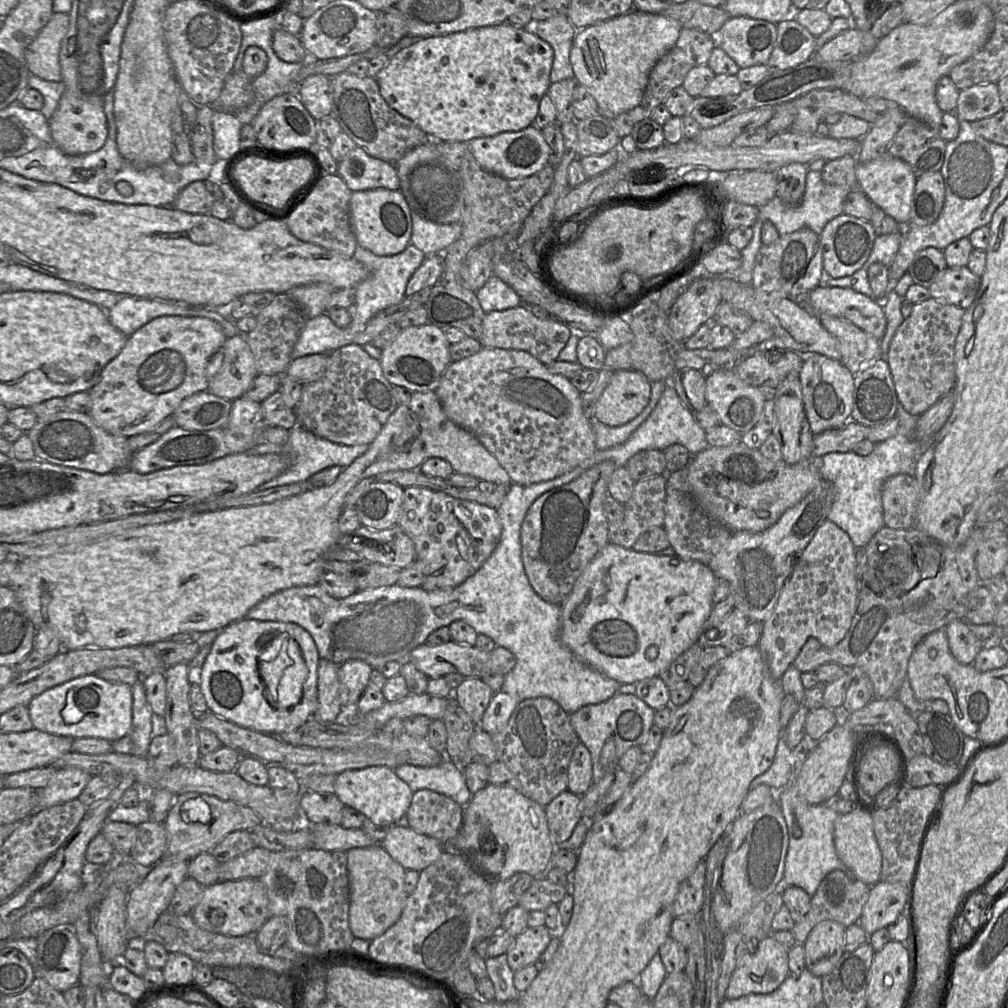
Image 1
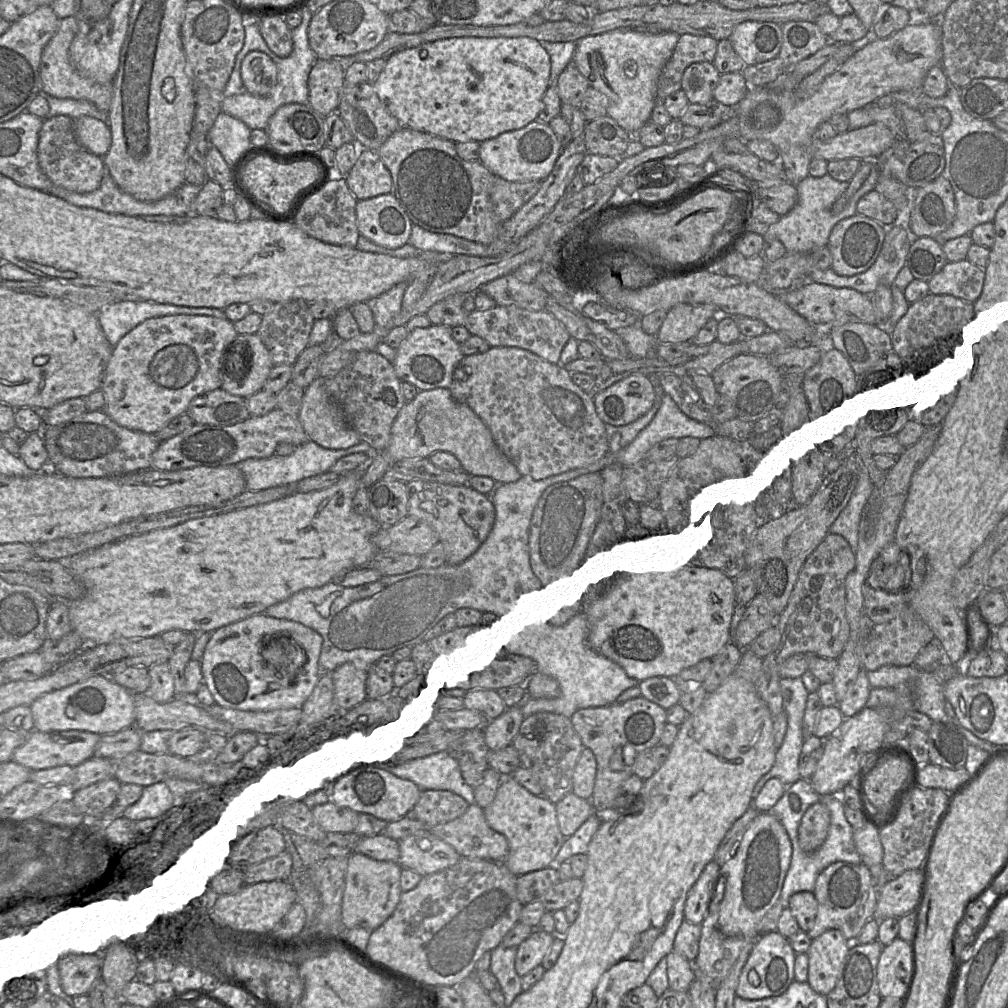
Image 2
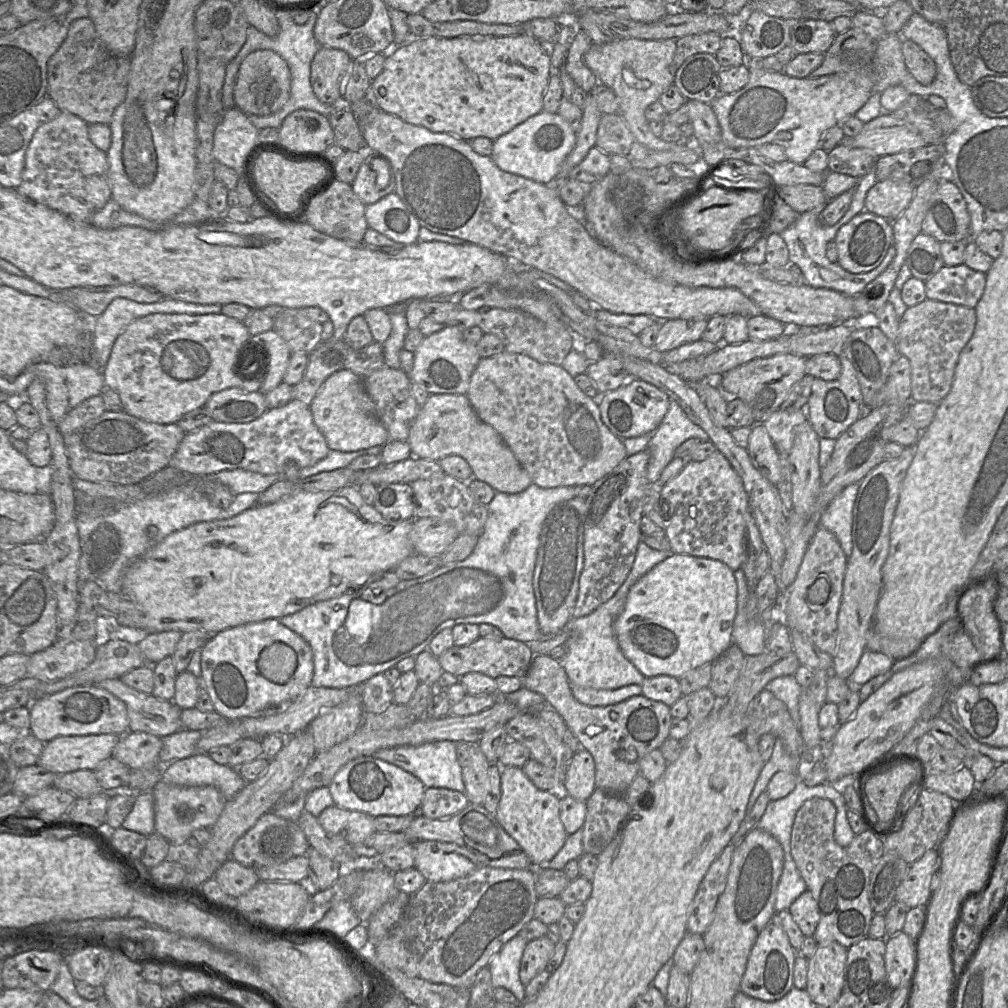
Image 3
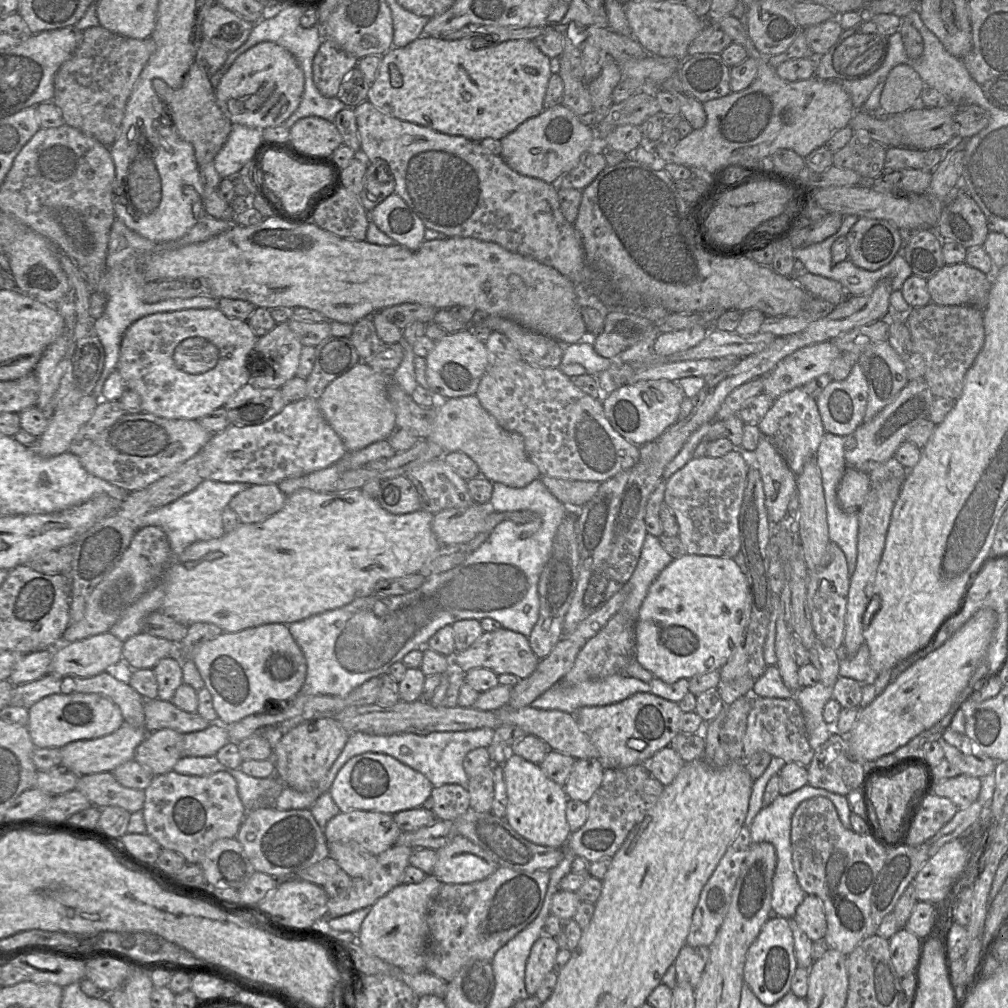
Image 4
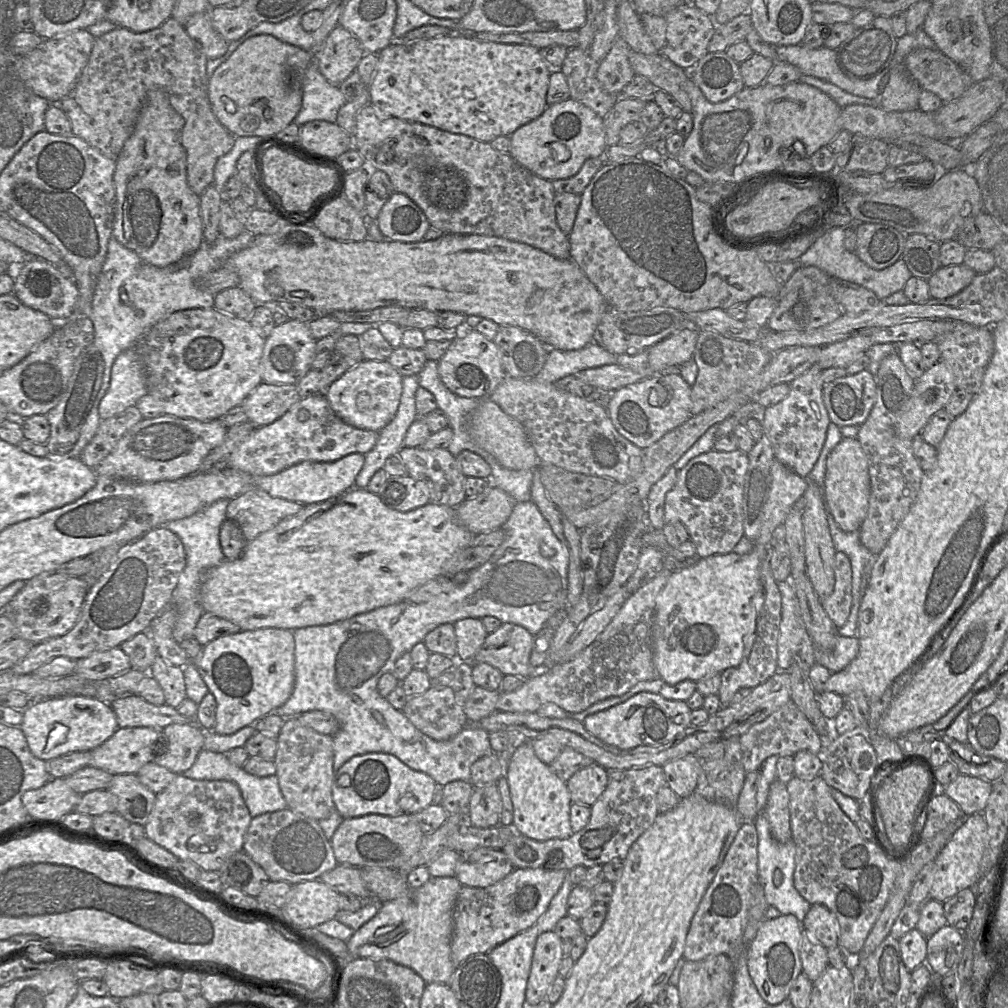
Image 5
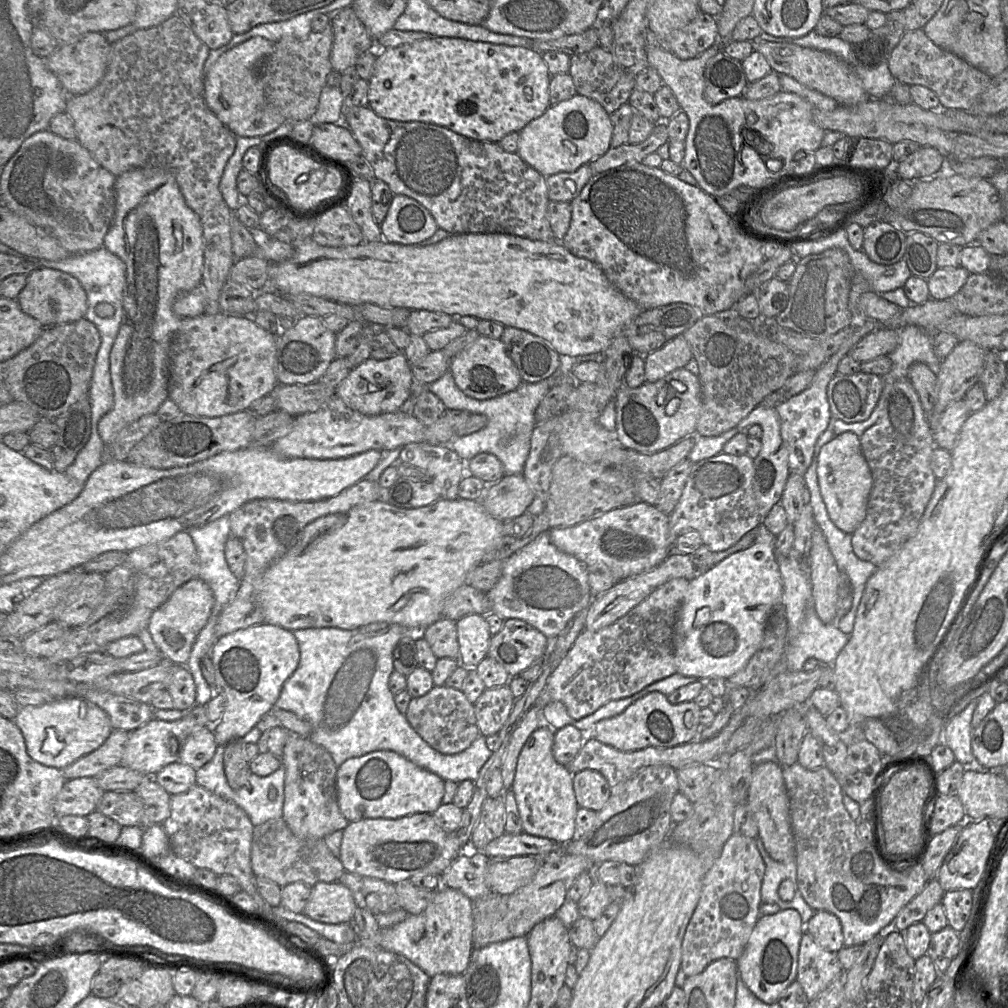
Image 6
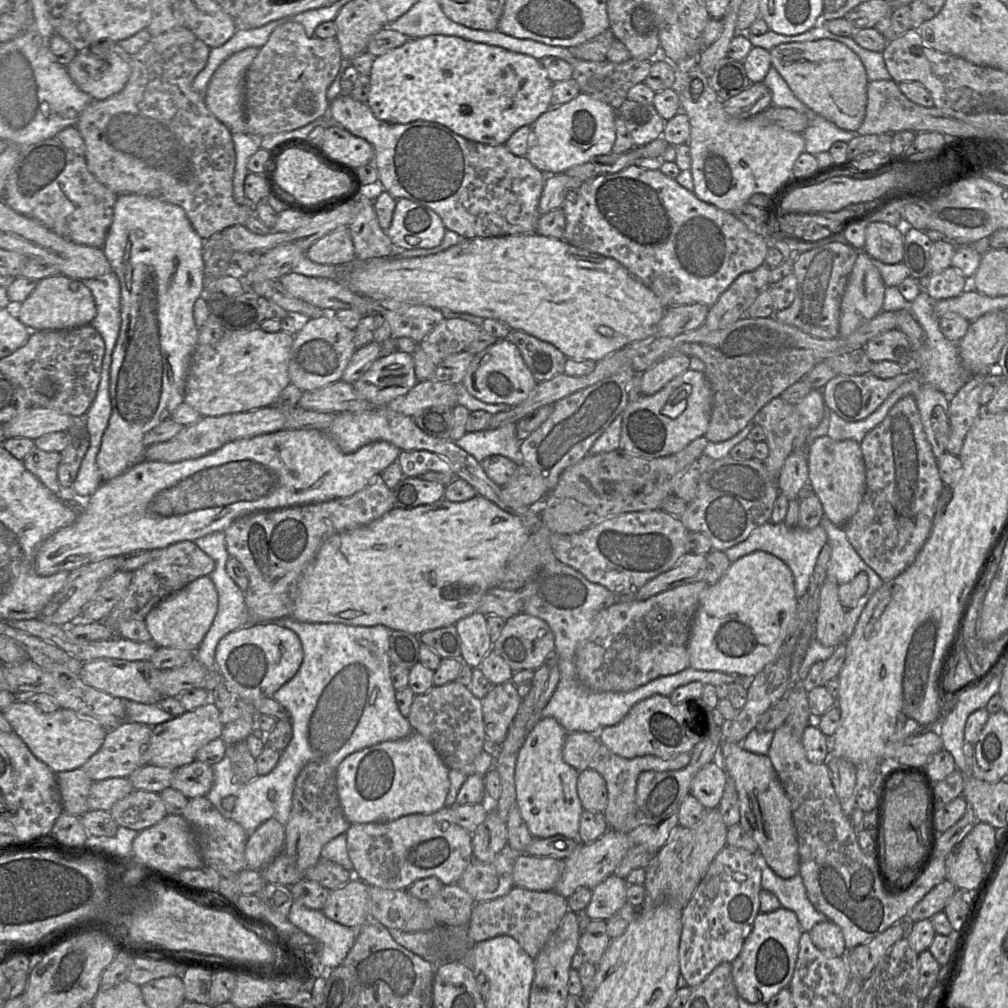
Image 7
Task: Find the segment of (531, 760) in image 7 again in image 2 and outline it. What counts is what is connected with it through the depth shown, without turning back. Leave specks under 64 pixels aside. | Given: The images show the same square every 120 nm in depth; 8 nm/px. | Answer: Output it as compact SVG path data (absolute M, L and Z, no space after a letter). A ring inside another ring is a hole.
M503 776L494 800L483 809L488 825L504 835L509 844L509 854L504 865L516 876L555 866L555 858L565 837L558 825L555 804L542 795L535 795L516 782Z

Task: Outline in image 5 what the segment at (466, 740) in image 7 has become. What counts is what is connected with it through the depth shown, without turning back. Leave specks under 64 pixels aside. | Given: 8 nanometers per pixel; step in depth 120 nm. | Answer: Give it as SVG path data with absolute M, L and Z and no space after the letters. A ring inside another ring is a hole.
M431 685L424 693L409 697L402 711L417 729L437 741L453 738L469 724L450 686Z

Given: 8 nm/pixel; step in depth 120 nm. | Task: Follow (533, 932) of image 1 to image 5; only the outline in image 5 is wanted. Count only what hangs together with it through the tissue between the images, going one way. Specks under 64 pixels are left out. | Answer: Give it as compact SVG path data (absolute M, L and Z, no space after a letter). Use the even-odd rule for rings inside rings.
M553 931L541 933L535 943L530 974L527 981L526 1006L546 1001L547 992L563 958L561 938Z

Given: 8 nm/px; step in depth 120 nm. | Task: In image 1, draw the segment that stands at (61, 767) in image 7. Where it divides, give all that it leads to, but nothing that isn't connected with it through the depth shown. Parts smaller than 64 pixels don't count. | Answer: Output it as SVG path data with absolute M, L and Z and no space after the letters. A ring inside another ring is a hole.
M96 674L81 676L47 689L27 705L33 728L72 738L100 738L110 742L129 736L132 728L132 686L113 683Z

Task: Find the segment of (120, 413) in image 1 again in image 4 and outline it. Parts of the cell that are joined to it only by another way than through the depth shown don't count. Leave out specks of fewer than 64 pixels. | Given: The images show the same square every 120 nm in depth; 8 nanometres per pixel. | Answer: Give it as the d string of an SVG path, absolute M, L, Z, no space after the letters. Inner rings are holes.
M218 307L205 309L183 309L171 312L160 312L144 316L133 322L125 331L122 338L119 359L116 370L122 376L127 390L135 391L142 401L142 412L150 413L166 419L192 419L198 420L213 410L225 405L225 403L244 385L248 384L257 369L254 361L255 344L258 337L254 334L247 321L226 316Z

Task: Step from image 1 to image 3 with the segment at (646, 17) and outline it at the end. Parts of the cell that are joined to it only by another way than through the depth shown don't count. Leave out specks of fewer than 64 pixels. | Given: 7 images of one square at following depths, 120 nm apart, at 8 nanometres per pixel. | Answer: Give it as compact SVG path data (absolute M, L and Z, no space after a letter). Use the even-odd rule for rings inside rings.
M619 38L604 45L593 44L584 56L584 62L598 78L599 83L611 88L618 98L618 113L624 118L635 141L649 151L667 151L677 146L653 135L645 117L646 108L674 85L674 55L677 39L640 40Z

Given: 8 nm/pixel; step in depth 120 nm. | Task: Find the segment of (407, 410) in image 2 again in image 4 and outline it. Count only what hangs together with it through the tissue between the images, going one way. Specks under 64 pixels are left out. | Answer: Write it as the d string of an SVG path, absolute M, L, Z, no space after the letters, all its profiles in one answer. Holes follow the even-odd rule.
M475 394L440 399L433 429L426 439L438 444L444 453L459 451L467 454L478 465L480 475L493 483L522 488L541 477L539 468L527 455L522 435L505 430L484 409Z

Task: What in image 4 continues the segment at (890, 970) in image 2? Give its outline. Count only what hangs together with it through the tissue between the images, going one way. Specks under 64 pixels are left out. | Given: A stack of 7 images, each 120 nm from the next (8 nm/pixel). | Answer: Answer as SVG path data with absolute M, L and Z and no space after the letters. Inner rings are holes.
M901 928L889 939L891 961L901 978L912 973L922 941L905 928Z

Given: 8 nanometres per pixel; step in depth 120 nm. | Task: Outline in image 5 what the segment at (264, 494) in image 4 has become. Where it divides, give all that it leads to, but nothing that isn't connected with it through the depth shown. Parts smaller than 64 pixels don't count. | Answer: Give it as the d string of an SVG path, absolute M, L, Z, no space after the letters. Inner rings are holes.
M253 489L230 500L226 516L238 524L247 543L275 527L284 518L295 515L303 507L301 503Z

